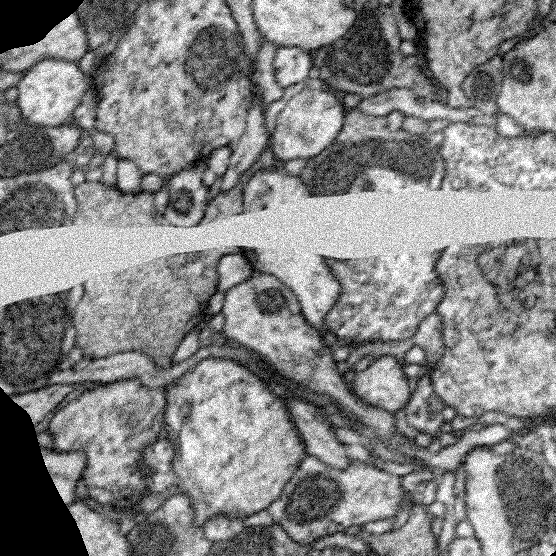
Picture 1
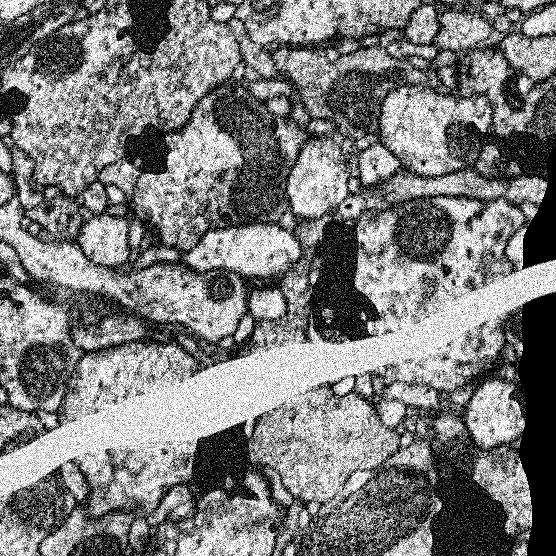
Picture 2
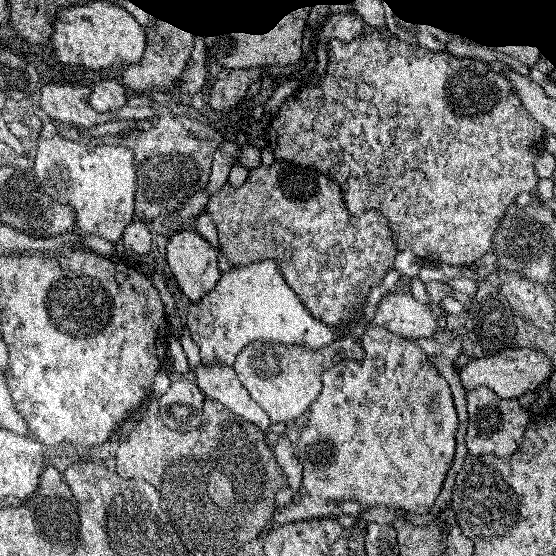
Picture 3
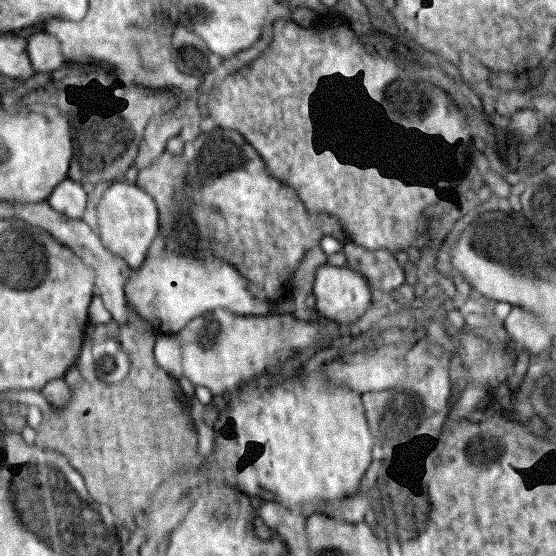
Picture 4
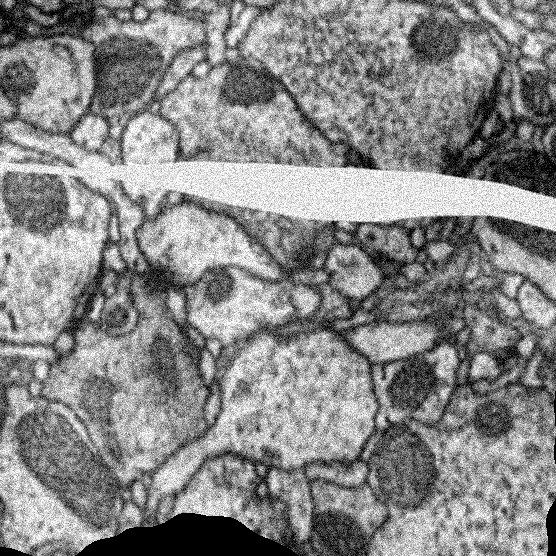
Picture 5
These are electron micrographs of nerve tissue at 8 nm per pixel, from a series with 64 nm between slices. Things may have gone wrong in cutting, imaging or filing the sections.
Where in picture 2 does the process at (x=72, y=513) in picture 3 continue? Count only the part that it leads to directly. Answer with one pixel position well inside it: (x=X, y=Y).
(x=500, y=483)

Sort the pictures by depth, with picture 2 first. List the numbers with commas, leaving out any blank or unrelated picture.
2, 1, 4, 5, 3

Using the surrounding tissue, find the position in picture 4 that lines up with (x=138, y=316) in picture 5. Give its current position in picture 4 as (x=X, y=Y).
(x=127, y=364)

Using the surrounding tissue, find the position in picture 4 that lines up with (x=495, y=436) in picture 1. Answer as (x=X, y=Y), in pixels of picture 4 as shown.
(x=441, y=228)

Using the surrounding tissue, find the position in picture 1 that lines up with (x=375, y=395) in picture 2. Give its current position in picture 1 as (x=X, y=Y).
(x=132, y=189)

